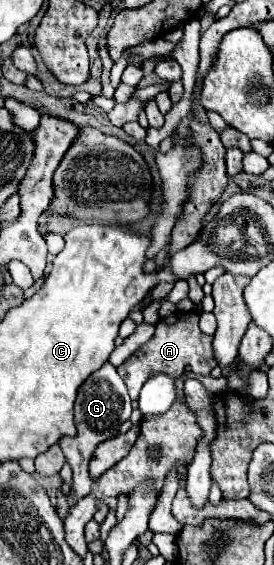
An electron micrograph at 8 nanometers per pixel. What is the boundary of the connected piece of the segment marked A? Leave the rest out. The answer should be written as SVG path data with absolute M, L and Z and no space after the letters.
M174 313L156 323L156 335L118 367L118 375L124 379L130 397L138 399L142 385L152 375L166 373L168 377L178 379L188 365L190 371L198 375L208 375L218 365L212 349L212 335L206 335L198 329L198 313Z

